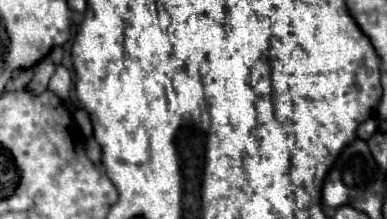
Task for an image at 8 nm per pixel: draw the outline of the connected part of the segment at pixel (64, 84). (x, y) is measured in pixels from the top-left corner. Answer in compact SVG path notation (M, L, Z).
M57 66L51 82L49 82L49 90L55 92L61 100L67 100L69 98L69 90L71 90L71 74L65 66Z

